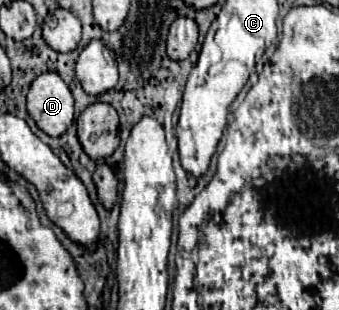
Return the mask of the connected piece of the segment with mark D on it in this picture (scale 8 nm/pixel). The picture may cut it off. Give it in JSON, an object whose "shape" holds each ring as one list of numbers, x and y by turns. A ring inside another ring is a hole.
{"shape":[[43,73,31,83,27,113,49,137,61,137,73,123,73,95,57,73]]}

